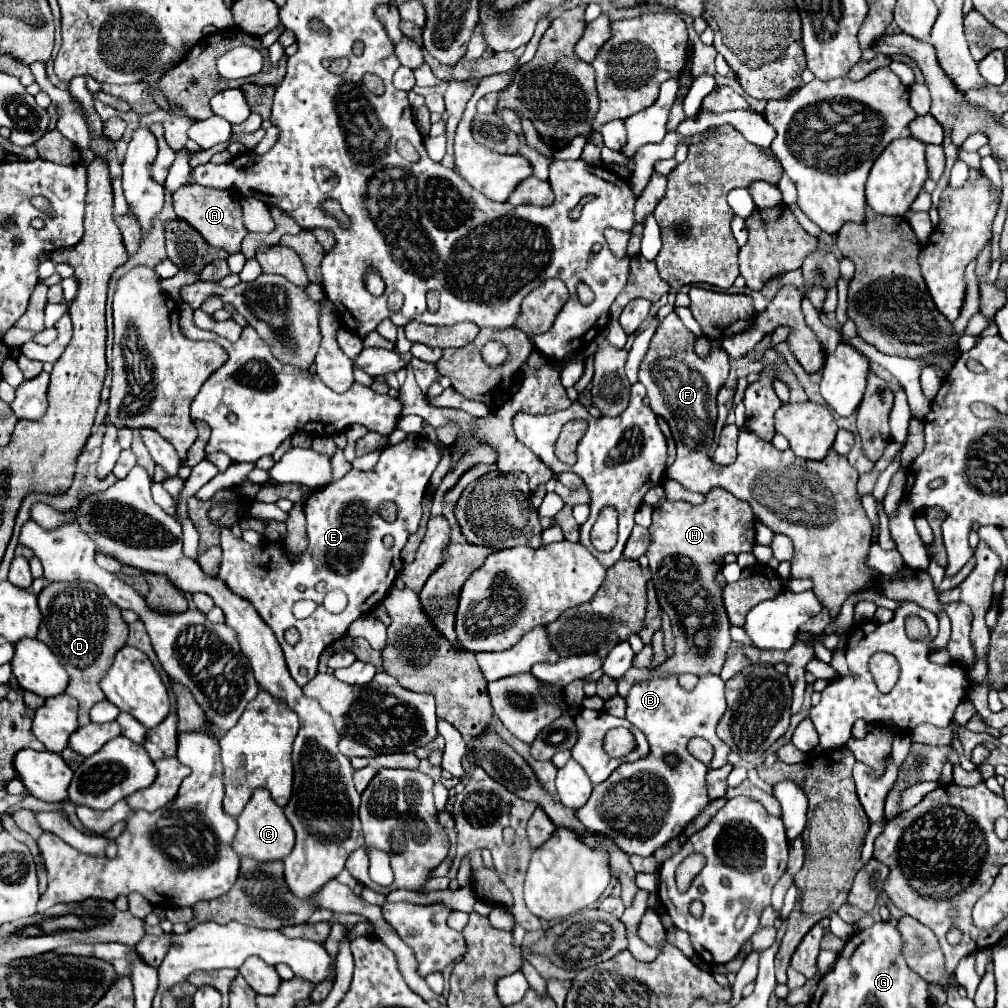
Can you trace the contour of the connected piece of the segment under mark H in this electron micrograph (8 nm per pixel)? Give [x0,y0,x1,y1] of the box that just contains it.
[647,488,755,676]

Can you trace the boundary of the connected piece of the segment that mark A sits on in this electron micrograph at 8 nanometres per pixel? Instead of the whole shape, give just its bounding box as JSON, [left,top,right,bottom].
[173,184,247,254]

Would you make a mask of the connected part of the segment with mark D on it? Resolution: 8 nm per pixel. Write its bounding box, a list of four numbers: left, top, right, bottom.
[37,582,127,726]

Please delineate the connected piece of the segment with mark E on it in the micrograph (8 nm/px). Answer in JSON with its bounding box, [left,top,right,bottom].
[219,436,441,686]

